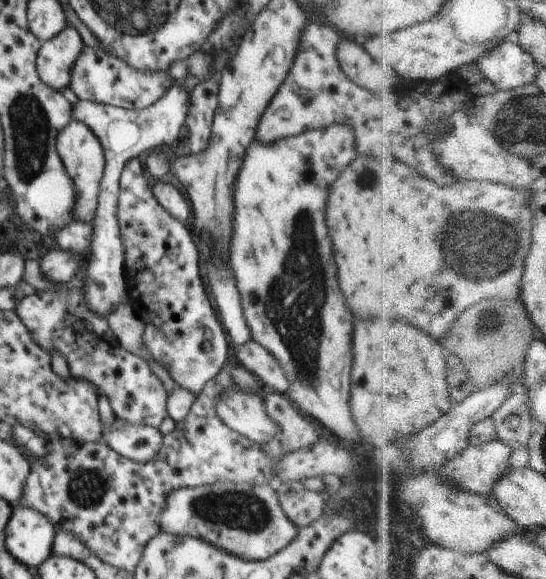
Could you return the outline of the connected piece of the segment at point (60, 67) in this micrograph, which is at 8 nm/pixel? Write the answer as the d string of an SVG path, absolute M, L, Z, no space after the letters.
M68 25L57 36L41 44L36 66L40 80L52 90L64 90L71 82L71 69L84 48L78 30Z

